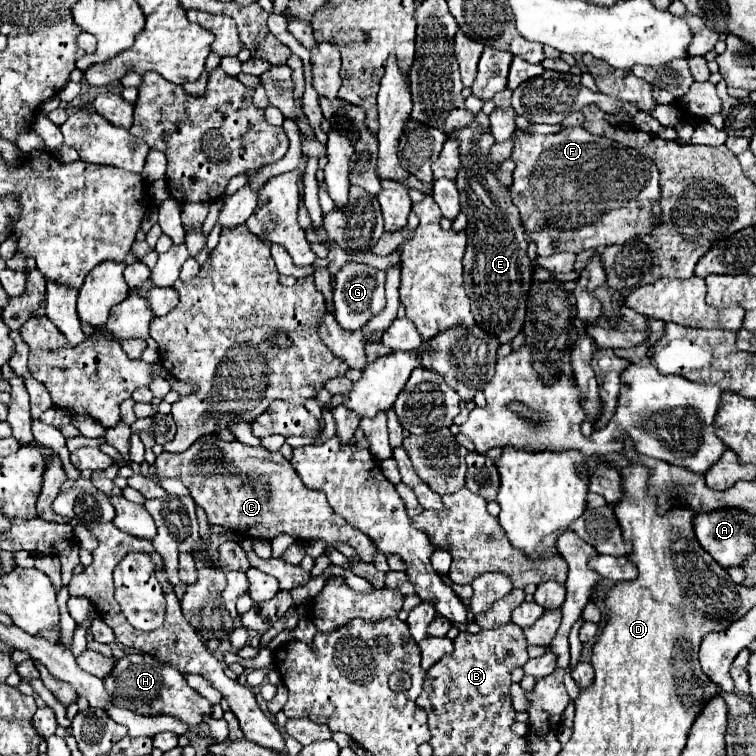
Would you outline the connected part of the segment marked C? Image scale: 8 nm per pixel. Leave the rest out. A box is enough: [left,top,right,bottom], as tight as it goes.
[156,436,376,562]

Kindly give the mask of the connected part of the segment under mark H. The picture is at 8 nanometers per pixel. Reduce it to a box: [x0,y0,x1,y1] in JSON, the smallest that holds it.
[104,654,212,726]

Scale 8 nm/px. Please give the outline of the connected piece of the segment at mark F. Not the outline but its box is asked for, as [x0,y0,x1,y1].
[512,126,660,256]

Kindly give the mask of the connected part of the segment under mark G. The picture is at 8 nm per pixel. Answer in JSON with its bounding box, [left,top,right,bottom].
[334,262,386,332]

